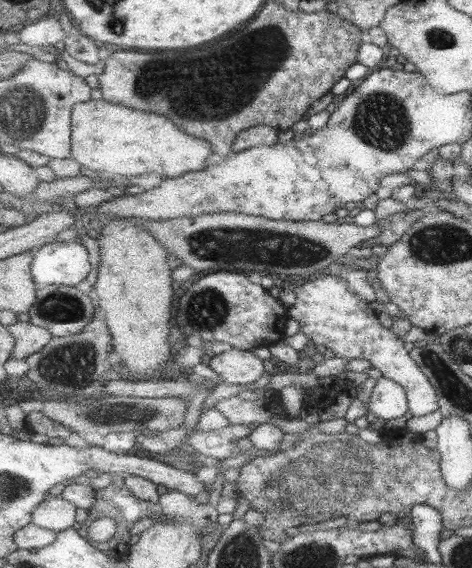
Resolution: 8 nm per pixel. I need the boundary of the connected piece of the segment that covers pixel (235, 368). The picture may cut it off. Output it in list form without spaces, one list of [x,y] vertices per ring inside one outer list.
[[[233,349],[219,353],[210,359],[208,366],[225,383],[248,384],[259,380],[265,374],[263,360],[251,351]]]

